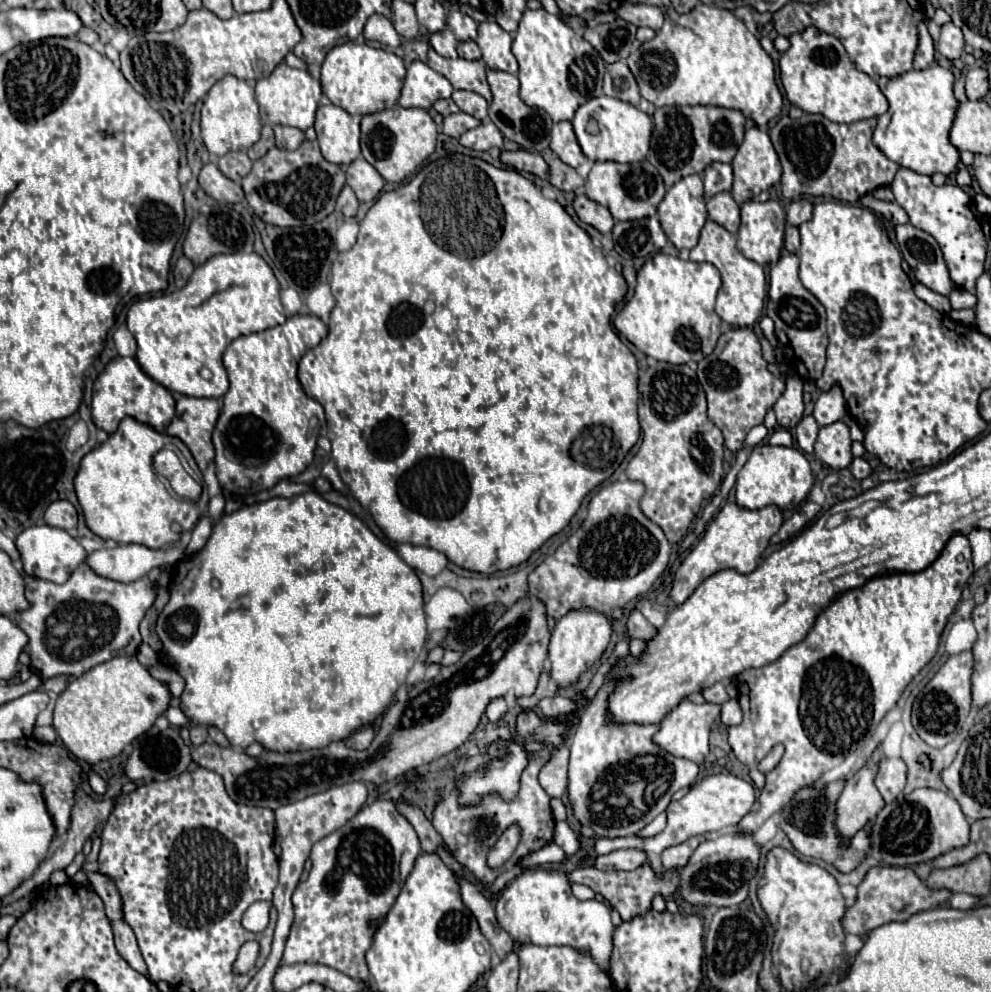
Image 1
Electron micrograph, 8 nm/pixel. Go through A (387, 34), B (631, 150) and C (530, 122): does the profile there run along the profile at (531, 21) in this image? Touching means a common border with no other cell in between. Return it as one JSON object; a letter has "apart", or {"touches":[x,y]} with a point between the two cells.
{"A":"apart","B":{"touches":[583,104]},"C":{"touches":[532,105]}}

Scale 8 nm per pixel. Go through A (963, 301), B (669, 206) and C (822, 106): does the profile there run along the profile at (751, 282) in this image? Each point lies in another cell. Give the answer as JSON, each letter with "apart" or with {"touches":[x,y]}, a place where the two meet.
{"A":"apart","B":{"touches":[699,236]},"C":"apart"}

